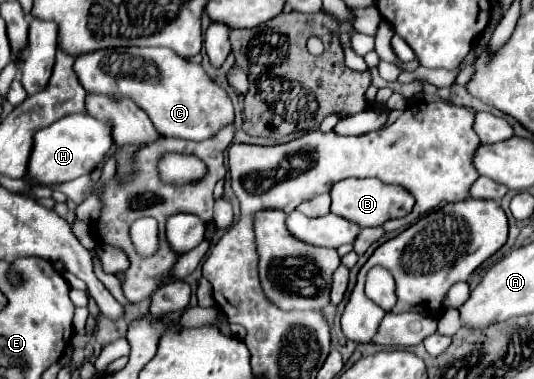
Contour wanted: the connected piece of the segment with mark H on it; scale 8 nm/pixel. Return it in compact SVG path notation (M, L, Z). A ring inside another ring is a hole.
M88 113L66 115L34 135L34 145L32 145L26 175L28 179L36 181L40 187L62 185L66 181L90 173L96 165L102 163L110 147L112 147L112 137L108 133L108 125L96 121Z

